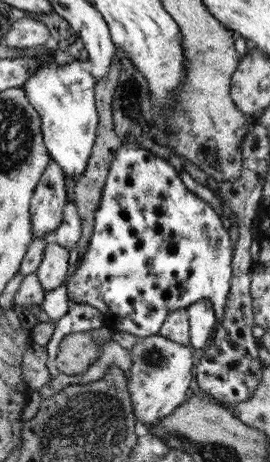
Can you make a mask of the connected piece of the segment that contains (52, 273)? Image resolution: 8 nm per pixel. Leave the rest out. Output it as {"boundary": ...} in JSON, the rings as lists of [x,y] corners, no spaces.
{"boundary":[[[46,240],[43,254],[35,274],[44,293],[58,287],[66,277],[68,250],[54,241]]]}

